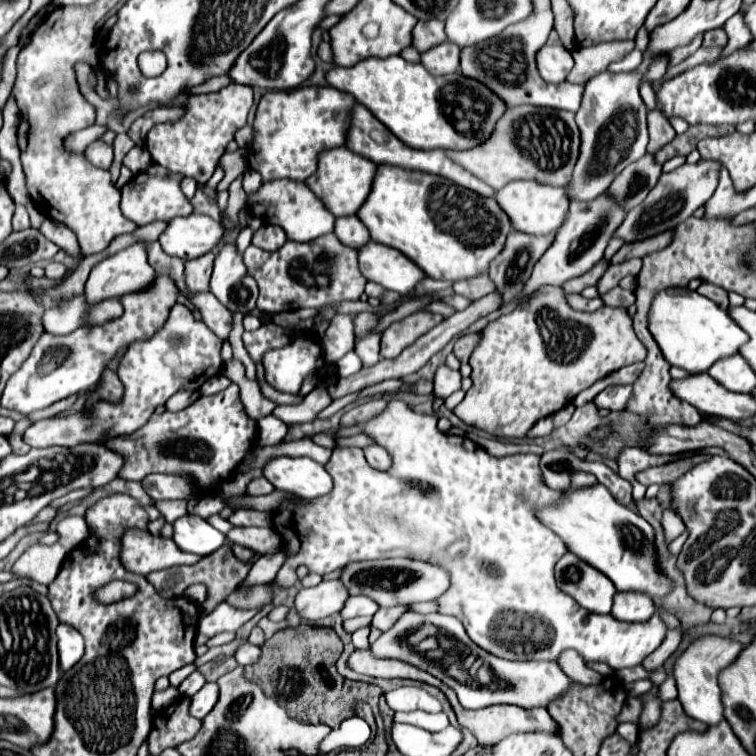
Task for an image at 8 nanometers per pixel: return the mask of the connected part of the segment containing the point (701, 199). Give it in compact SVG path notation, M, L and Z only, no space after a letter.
M701 159L695 165L685 163L683 167L671 171L671 173L663 173L657 181L657 185L649 191L647 199L633 207L633 211L627 213L625 221L621 223L621 227L615 231L615 237L623 239L625 243L637 243L649 237L655 237L663 231L669 231L673 227L677 227L679 223L683 223L685 219L689 219L701 205L705 205L713 191L717 189L717 175L719 175L719 161L707 161Z

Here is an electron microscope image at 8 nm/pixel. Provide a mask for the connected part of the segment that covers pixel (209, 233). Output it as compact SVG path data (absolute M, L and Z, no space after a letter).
M191 213L187 217L171 219L167 229L161 233L159 243L167 255L189 261L211 251L221 237L223 227L219 221Z

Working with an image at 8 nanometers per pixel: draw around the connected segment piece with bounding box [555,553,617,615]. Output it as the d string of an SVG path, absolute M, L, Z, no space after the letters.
M567 553L555 565L555 579L557 585L583 609L601 615L611 613L613 595L617 593L617 589L601 571L581 561L577 555Z

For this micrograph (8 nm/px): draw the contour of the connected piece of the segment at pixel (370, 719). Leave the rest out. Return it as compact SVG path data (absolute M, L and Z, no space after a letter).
M357 705L357 717L365 719L365 721L369 723L373 736L375 736L377 731L377 726L371 707L369 707L369 705Z

